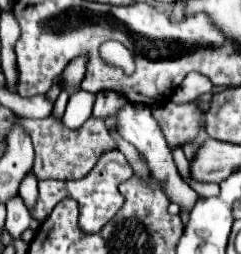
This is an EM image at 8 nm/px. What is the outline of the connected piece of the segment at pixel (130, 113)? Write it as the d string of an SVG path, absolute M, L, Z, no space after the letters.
M125 102L117 114L115 114L115 126L117 126L117 132L123 140L127 140L129 144L133 144L145 158L147 158L147 164L153 172L155 178L159 178L163 182L163 188L167 190L167 196L171 198L171 202L179 204L181 210L191 210L195 200L197 200L197 194L181 180L177 168L175 168L175 162L173 162L173 156L171 156L171 150L167 148L167 142L161 134L161 128L159 124L151 118L151 110L149 106L135 106L133 102Z

